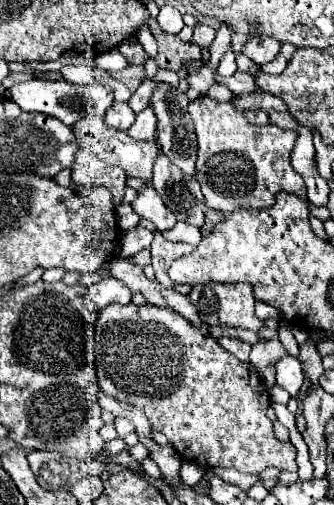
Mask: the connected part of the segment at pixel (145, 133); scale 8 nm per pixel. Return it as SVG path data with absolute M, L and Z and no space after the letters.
M146 106L142 112L136 114L136 122L130 126L128 134L136 140L152 140L156 134L156 116L152 114L152 108Z

